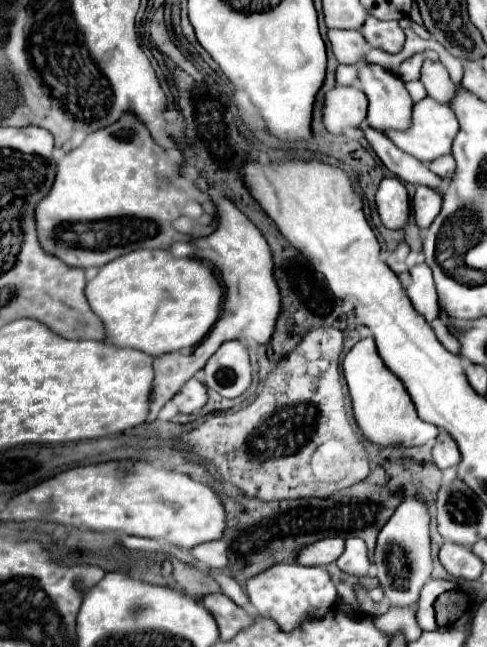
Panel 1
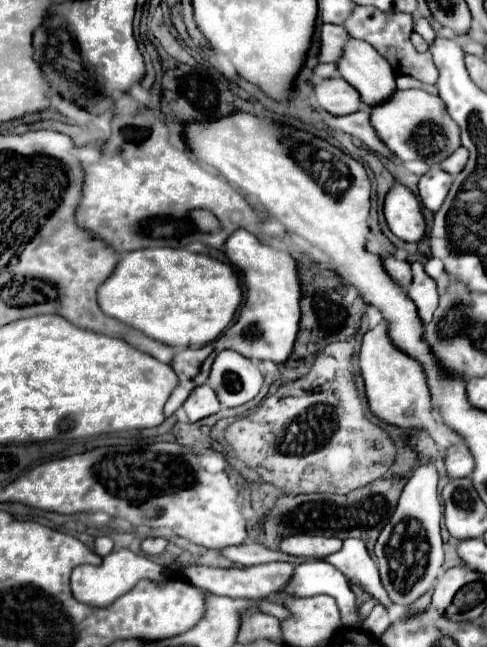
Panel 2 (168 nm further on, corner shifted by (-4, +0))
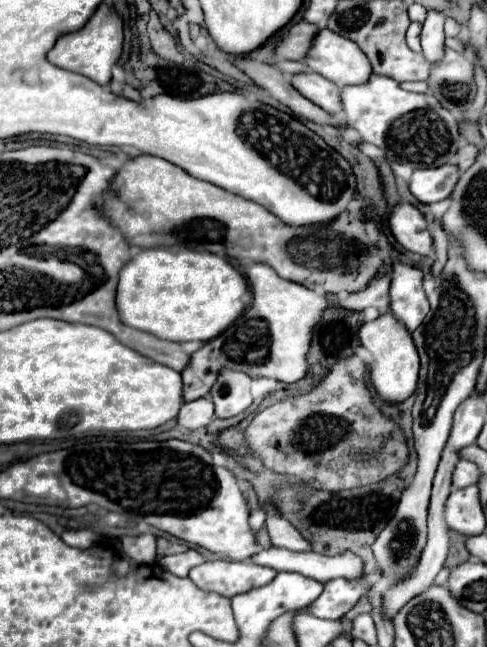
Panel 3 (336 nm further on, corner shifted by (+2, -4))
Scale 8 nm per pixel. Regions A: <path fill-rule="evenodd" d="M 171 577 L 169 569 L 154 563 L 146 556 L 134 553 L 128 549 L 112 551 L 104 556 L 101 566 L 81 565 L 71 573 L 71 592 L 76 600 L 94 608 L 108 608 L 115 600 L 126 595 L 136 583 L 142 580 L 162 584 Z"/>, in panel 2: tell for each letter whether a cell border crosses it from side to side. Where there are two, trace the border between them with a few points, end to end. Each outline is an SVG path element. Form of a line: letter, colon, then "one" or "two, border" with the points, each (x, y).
A: one

